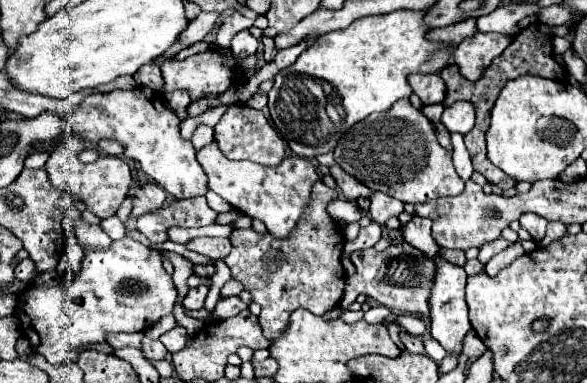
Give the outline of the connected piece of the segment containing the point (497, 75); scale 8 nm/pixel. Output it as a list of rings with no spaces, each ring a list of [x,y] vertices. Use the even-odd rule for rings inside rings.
[[[531,23],[529,27],[525,27],[521,33],[517,33],[513,37],[513,43],[485,69],[485,73],[473,83],[469,79],[465,79],[461,73],[459,73],[459,67],[453,63],[453,65],[447,65],[443,71],[441,71],[441,79],[445,81],[447,85],[447,97],[443,101],[443,105],[451,105],[455,101],[471,101],[477,109],[477,123],[475,127],[466,135],[464,135],[464,143],[471,155],[471,161],[473,161],[473,167],[475,171],[479,171],[481,175],[487,177],[487,181],[499,185],[503,191],[511,189],[515,185],[515,179],[509,179],[509,175],[505,175],[499,167],[495,167],[493,163],[489,163],[489,157],[485,155],[485,131],[489,129],[489,115],[491,115],[491,109],[493,109],[493,103],[497,101],[497,95],[501,93],[501,89],[505,87],[507,81],[511,79],[517,79],[521,75],[539,75],[539,77],[549,77],[549,79],[567,79],[567,73],[563,69],[563,65],[559,65],[553,57],[553,47],[551,47],[551,39],[555,37],[555,27],[549,27],[545,23]]]

